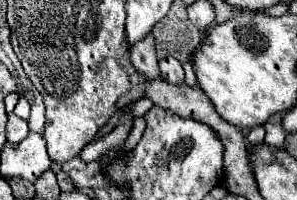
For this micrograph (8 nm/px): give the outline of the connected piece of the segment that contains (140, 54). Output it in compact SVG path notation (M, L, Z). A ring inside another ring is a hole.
M149 33L145 39L131 45L131 63L147 77L161 77L155 59L155 35Z

